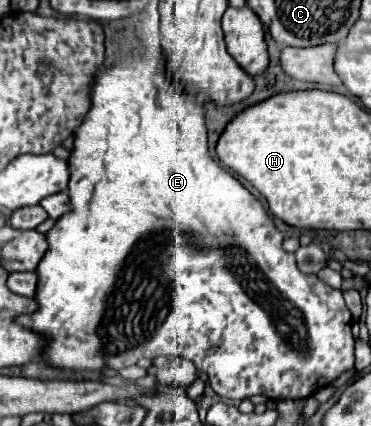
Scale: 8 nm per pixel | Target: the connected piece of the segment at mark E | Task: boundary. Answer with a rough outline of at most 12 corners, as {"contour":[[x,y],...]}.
{"contour":[[164,56],[96,76],[34,314],[222,398],[354,370]]}

